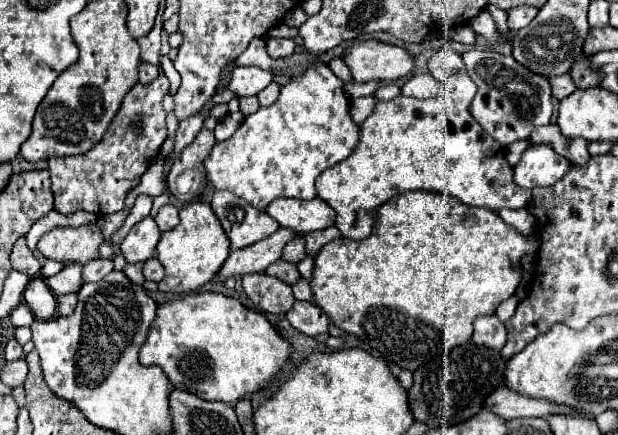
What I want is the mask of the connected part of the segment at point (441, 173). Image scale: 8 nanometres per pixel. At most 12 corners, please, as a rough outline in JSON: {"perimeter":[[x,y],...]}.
{"perimeter":[[445,44],[440,95],[378,101],[316,179],[348,239],[406,191],[526,207],[478,89]]}

